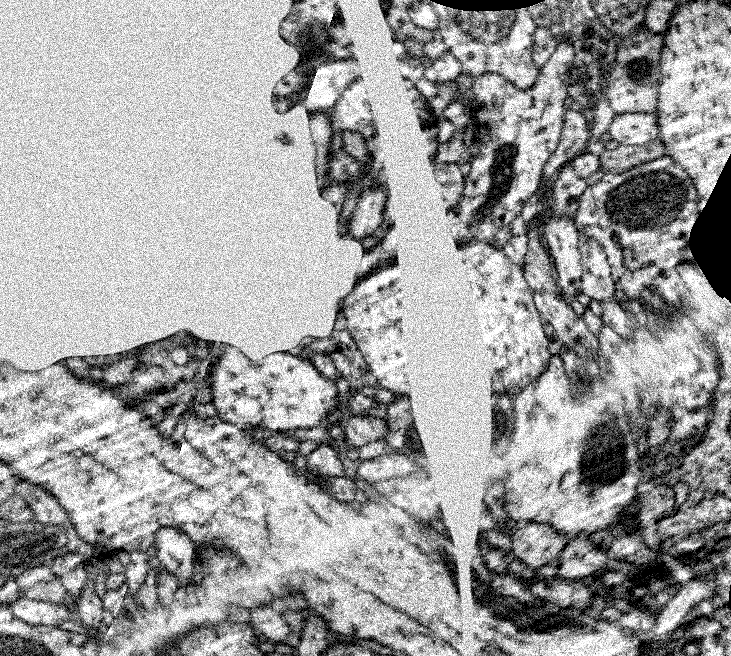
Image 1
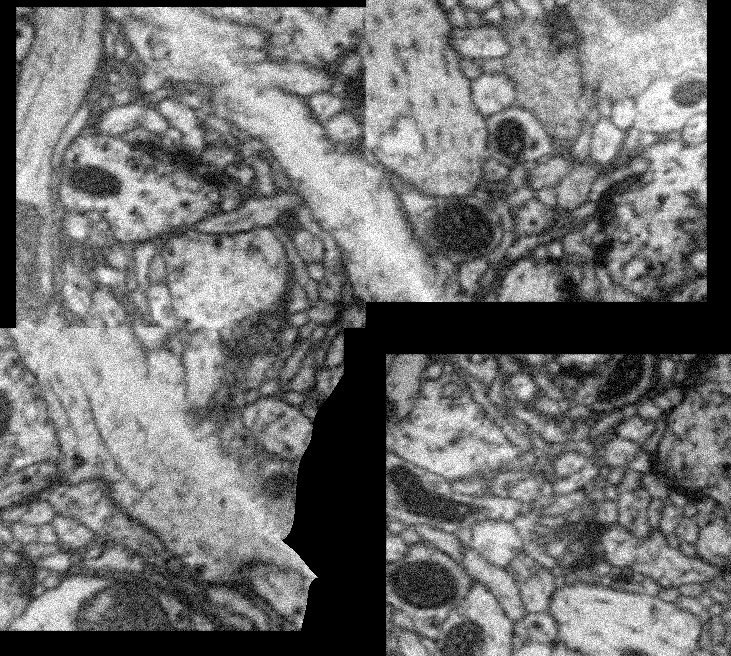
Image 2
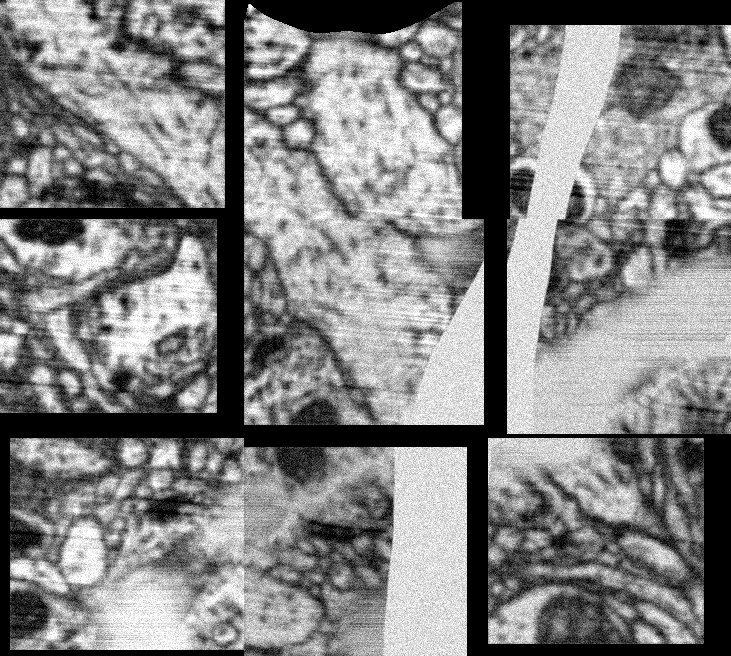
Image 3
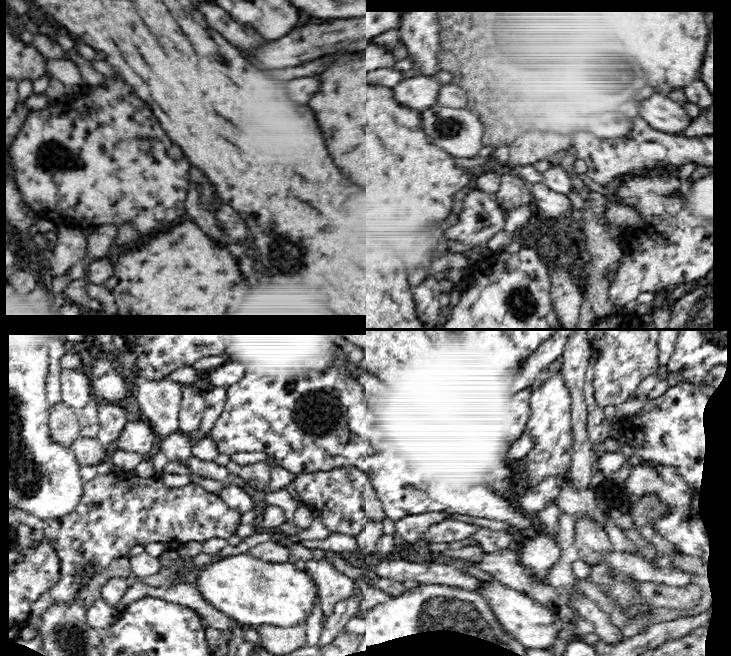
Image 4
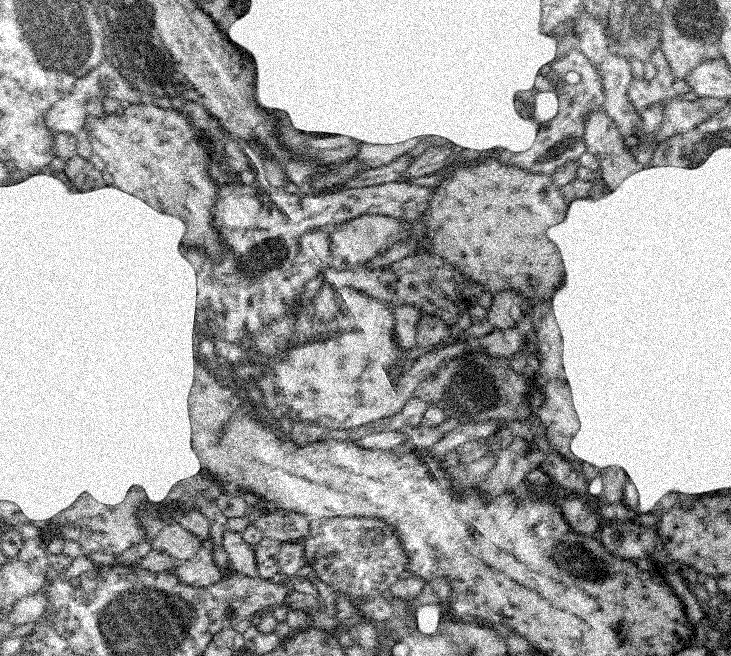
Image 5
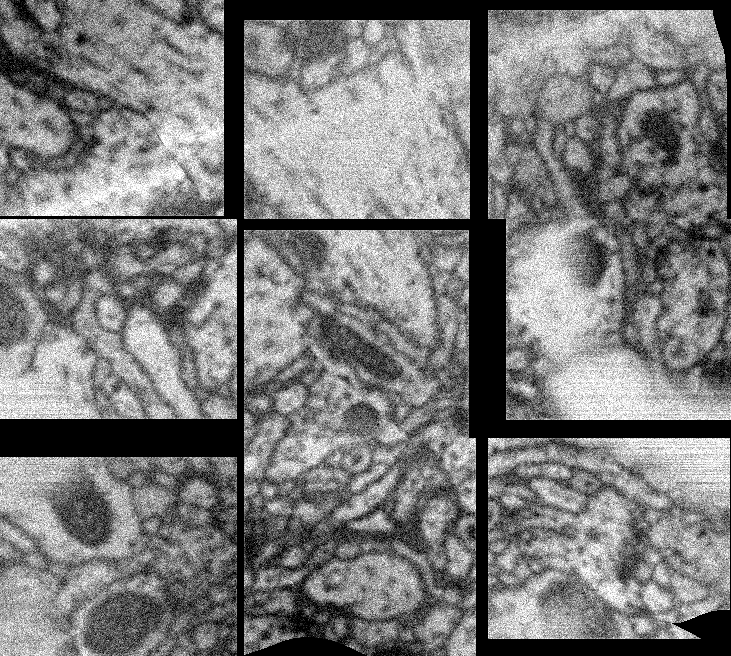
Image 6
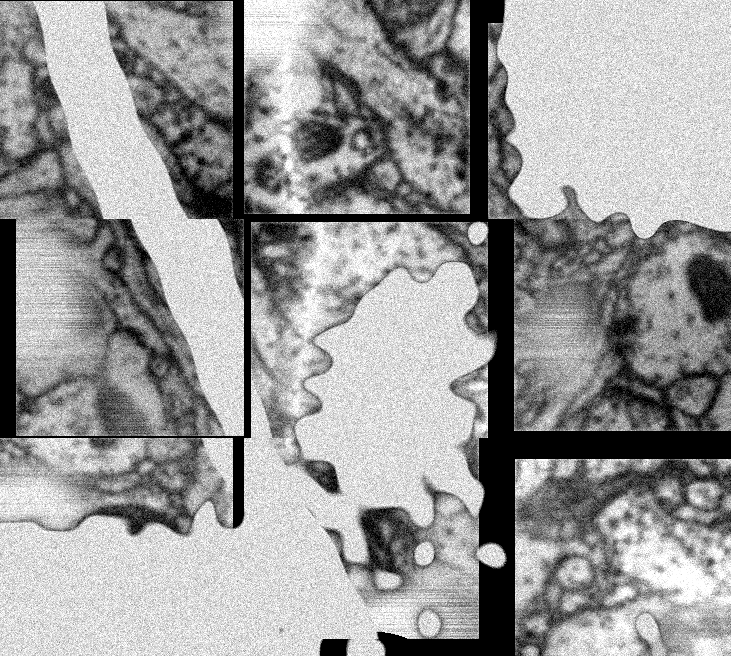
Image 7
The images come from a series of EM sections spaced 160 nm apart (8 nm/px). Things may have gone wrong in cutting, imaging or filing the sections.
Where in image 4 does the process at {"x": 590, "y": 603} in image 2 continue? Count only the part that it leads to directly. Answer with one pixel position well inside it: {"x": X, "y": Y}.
{"x": 251, "y": 592}

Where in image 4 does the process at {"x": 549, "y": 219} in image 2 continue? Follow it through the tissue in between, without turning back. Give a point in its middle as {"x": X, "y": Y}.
{"x": 482, "y": 218}

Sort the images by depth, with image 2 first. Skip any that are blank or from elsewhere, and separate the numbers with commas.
2, 3, 4, 6, 7, 5, 1

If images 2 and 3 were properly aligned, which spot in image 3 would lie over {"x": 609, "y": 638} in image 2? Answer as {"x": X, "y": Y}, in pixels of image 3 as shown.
{"x": 240, "y": 604}

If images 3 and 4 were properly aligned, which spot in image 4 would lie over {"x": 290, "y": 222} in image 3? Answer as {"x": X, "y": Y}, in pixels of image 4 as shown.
{"x": 266, "y": 193}

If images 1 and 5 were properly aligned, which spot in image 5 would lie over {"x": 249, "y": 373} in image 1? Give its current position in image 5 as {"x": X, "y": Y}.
{"x": 358, "y": 369}

